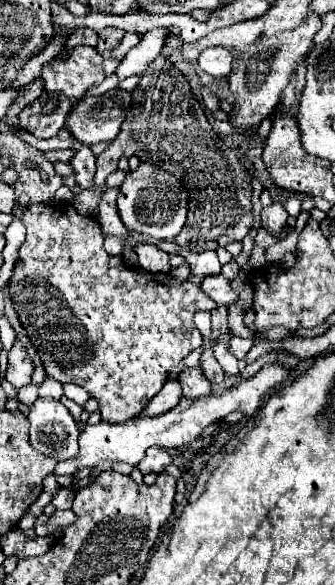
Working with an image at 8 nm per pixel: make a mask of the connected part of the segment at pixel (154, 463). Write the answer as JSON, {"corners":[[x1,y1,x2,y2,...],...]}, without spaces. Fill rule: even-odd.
{"corners":[[150,447,146,451,146,457,138,463,138,469,146,475,146,473,160,473,166,465,170,465,172,459,170,455,164,451,164,449,158,449,158,447]]}

